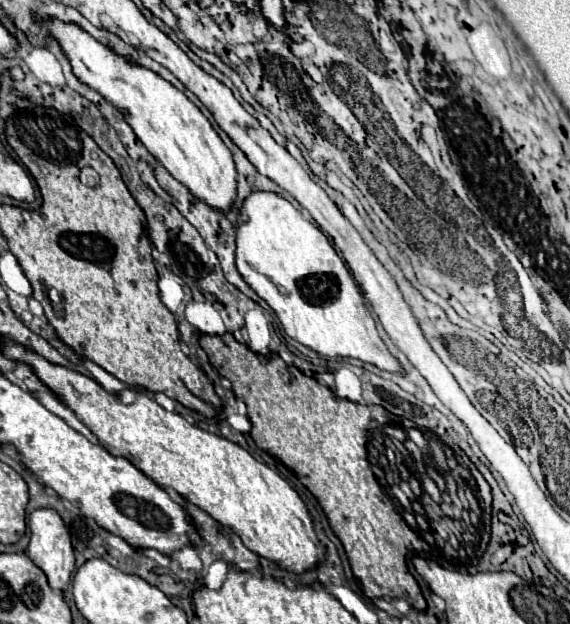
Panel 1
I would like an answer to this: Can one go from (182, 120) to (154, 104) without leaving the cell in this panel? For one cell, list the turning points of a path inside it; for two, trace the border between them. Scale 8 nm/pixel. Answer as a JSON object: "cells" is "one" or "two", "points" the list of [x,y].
{"cells":"one","points":[[166,117]]}

